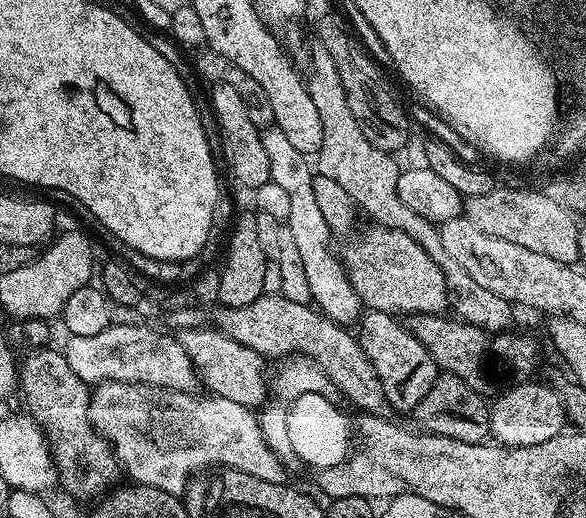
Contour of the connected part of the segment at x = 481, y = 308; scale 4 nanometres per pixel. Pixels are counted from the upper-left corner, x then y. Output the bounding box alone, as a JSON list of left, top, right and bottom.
[306,51,513,333]

